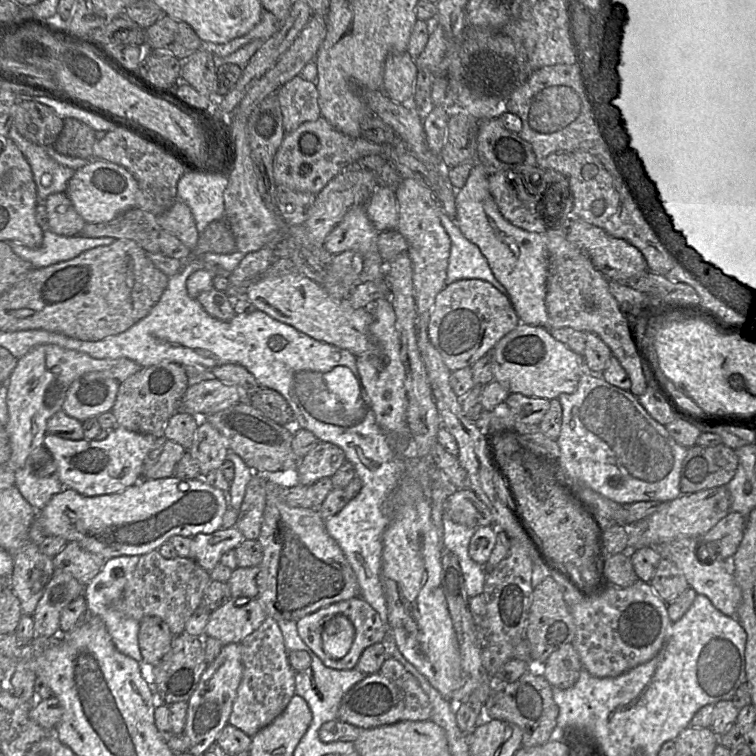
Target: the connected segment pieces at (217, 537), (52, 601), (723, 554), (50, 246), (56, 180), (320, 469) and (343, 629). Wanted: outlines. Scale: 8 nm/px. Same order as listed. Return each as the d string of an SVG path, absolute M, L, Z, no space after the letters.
M236 527L221 528L211 534L199 533L192 538L190 558L211 572L219 563L221 555L235 549L243 540L243 534Z
M54 571L32 615L34 637L51 638L60 631L62 610L73 600L84 596L85 586L72 574Z
M730 512L700 537L700 543L717 543L719 559L732 558L743 539L745 527L746 517L738 512Z
M45 229L43 242L39 248L32 249L17 242L8 243L16 255L30 262L34 268L42 268L73 259L91 248L110 245L114 241L113 237L88 238L80 235L66 237Z
M13 124L9 128L8 137L16 144L31 167L38 203L43 203L50 194L65 192L75 170L52 159L45 147L22 137Z
M319 442L297 465L299 485L310 486L322 478L330 478L346 461L340 447Z
M338 614L323 626L323 651L332 659L341 659L349 652L354 637L355 629L352 622L343 614Z

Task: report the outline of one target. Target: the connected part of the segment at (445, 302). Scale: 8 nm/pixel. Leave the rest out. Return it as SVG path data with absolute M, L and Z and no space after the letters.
M480 279L458 280L446 285L436 296L427 333L446 367L456 371L471 367L519 325L520 320L507 295Z

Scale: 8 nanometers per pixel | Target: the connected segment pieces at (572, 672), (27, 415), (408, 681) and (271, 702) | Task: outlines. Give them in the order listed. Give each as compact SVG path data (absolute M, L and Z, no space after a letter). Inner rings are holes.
M572 644L553 652L541 665L540 672L554 688L568 689L574 686L582 667L580 657Z
M42 344L19 358L7 382L7 407L9 420L5 425L11 444L11 456L7 463L17 471L27 458L43 446L47 434L47 421L62 410L70 385L86 373L108 373L119 383L135 374L142 367L127 358L96 359L86 353L62 348L56 344Z
M387 657L381 668L352 687L343 697L338 720L361 729L370 729L396 722L426 721L431 717L431 704L413 675L393 657Z
M267 617L257 630L240 642L243 674L228 723L253 737L272 723L295 694L295 674L278 622Z

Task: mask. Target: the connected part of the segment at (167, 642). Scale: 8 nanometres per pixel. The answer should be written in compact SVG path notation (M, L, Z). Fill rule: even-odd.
M158 616L144 618L140 622L138 642L144 667L157 665L170 651L174 635L167 623Z

